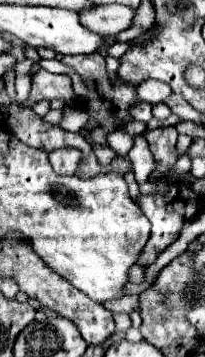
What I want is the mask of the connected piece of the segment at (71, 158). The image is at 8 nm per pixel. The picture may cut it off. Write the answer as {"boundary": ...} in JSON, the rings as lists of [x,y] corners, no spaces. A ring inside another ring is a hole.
{"boundary":[[[64,147],[64,149],[56,149],[56,151],[48,153],[48,159],[50,159],[50,165],[54,167],[56,173],[60,173],[60,175],[74,175],[76,167],[82,161],[82,151]]]}

